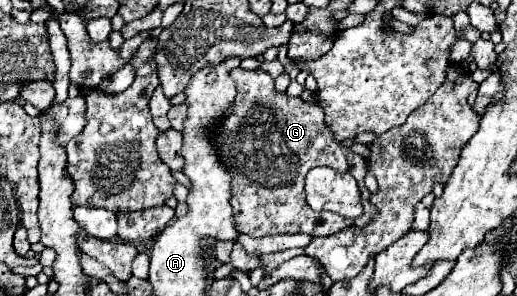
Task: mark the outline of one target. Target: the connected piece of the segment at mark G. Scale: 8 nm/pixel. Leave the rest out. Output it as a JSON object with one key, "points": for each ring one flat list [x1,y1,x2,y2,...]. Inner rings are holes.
{"points":[[234,69,232,79,236,81,238,95,232,107,232,115,226,117,226,121,218,129,216,145,220,147,220,155,228,171,232,173,232,197,230,204,234,213,234,221,238,225,240,233,252,235,252,237,266,237,266,235,280,235,280,233,308,233,312,237,328,237,344,227,358,225,364,227,370,221,376,219,376,207,370,203,370,191,364,185,364,175,368,171,366,159,356,155,350,147,342,145,340,141,330,135,330,129,326,129,322,109,314,103,306,103,300,97,290,97,286,93,278,93,274,89,274,81,266,71,244,71,244,69],[326,165,336,171,346,171,352,173,358,181,360,187,361,203,364,205,364,213,358,219,340,217,331,211,312,211,308,209,308,203,304,199,304,179,306,173,312,167]]}

